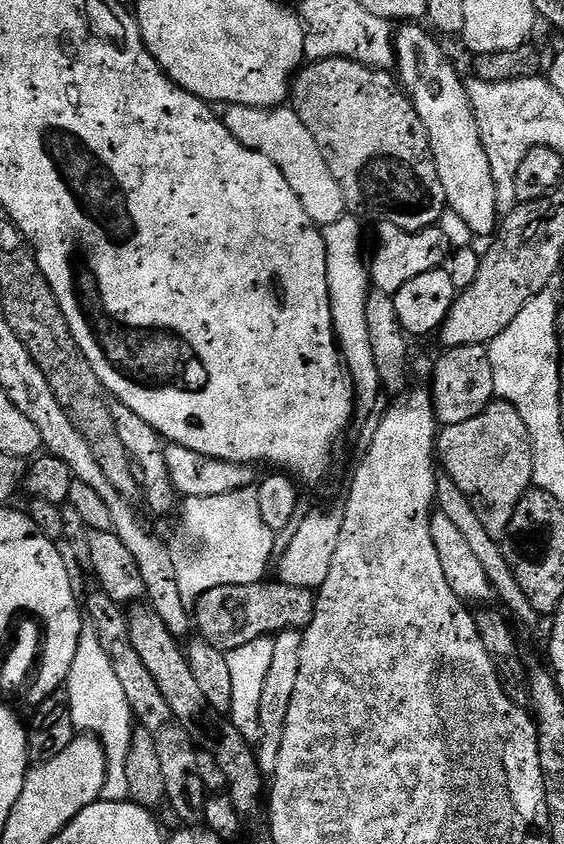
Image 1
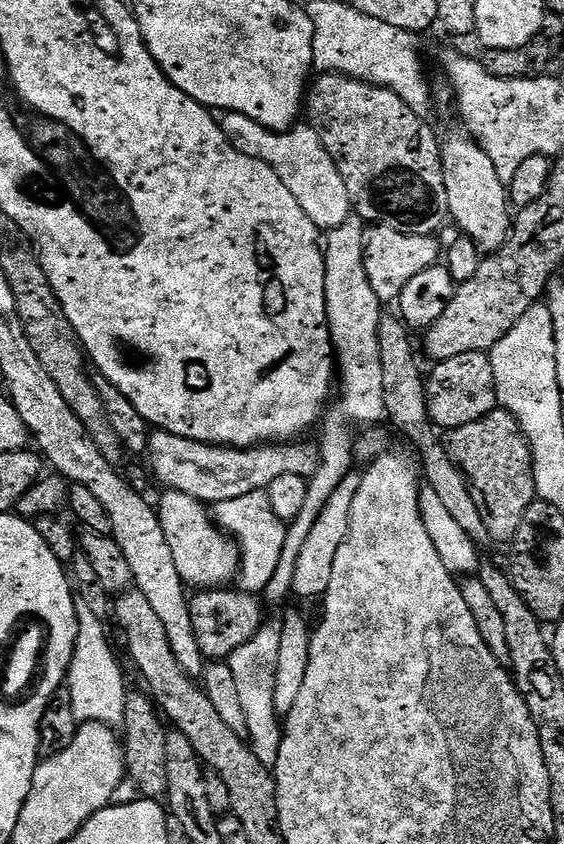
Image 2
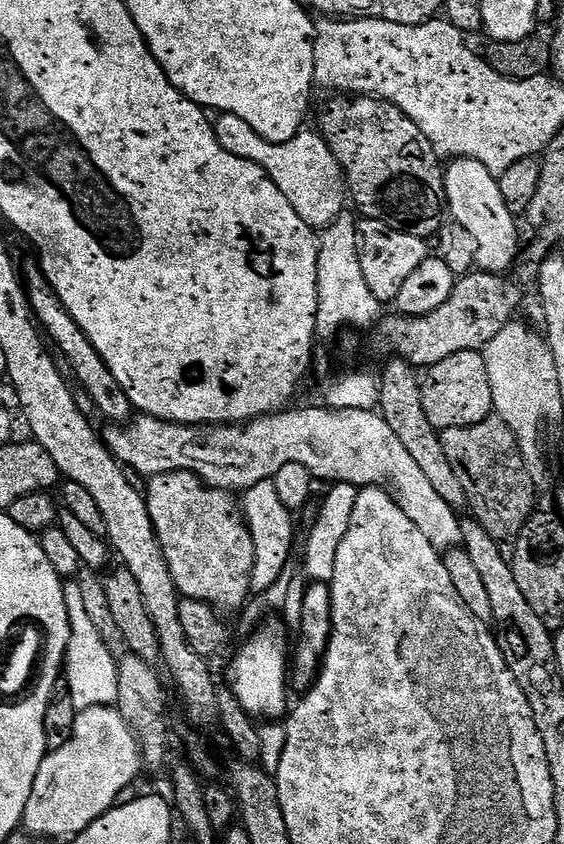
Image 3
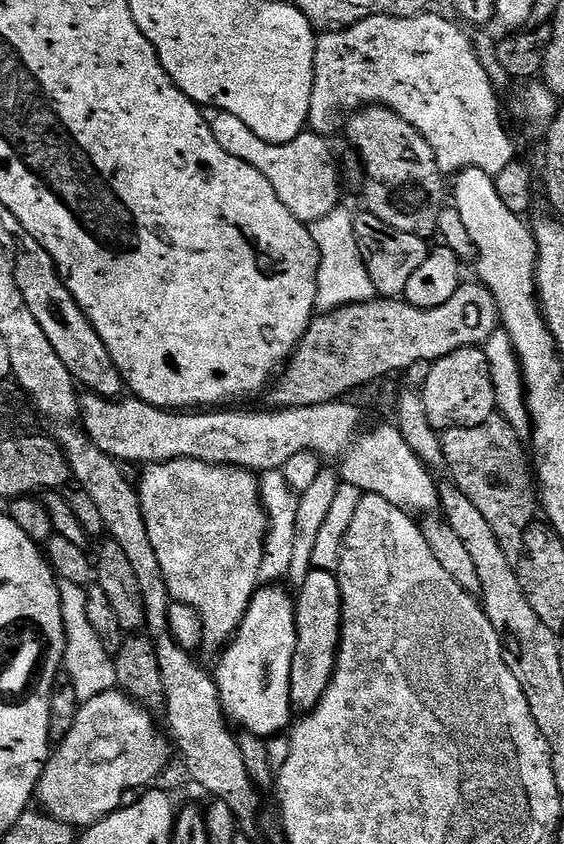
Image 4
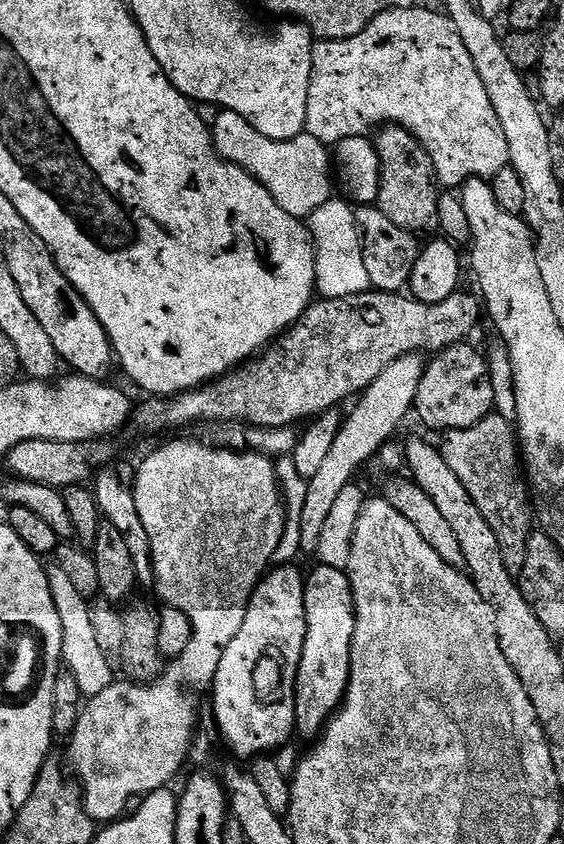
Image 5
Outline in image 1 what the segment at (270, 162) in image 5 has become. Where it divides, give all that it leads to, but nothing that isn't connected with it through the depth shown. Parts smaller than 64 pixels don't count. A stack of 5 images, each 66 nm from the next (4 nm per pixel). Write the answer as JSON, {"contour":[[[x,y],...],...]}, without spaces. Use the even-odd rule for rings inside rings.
{"contour":[[[233,104],[223,113],[222,119],[226,130],[234,134],[242,146],[254,150],[258,154],[266,154],[278,170],[290,182],[290,190],[298,194],[306,214],[317,226],[338,222],[346,215],[342,186],[330,174],[330,166],[326,166],[326,158],[322,150],[318,150],[318,142],[314,142],[314,134],[310,134],[308,127],[298,118],[298,114],[291,107],[251,108],[241,104]]]}

